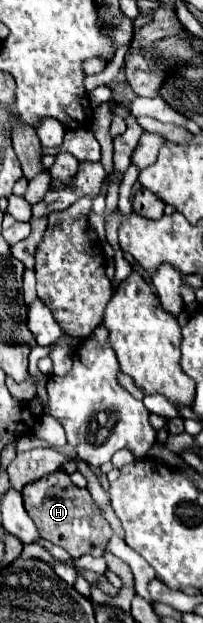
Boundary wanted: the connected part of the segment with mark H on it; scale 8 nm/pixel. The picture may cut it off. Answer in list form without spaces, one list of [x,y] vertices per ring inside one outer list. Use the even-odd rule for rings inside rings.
[[[64,470],[34,480],[32,484],[28,484],[28,488],[22,490],[22,498],[24,498],[24,508],[34,520],[40,538],[54,542],[56,546],[62,546],[72,558],[80,558],[84,554],[102,556],[102,552],[106,550],[104,544],[112,536],[112,528],[98,514],[90,492],[86,488],[74,486]]]

